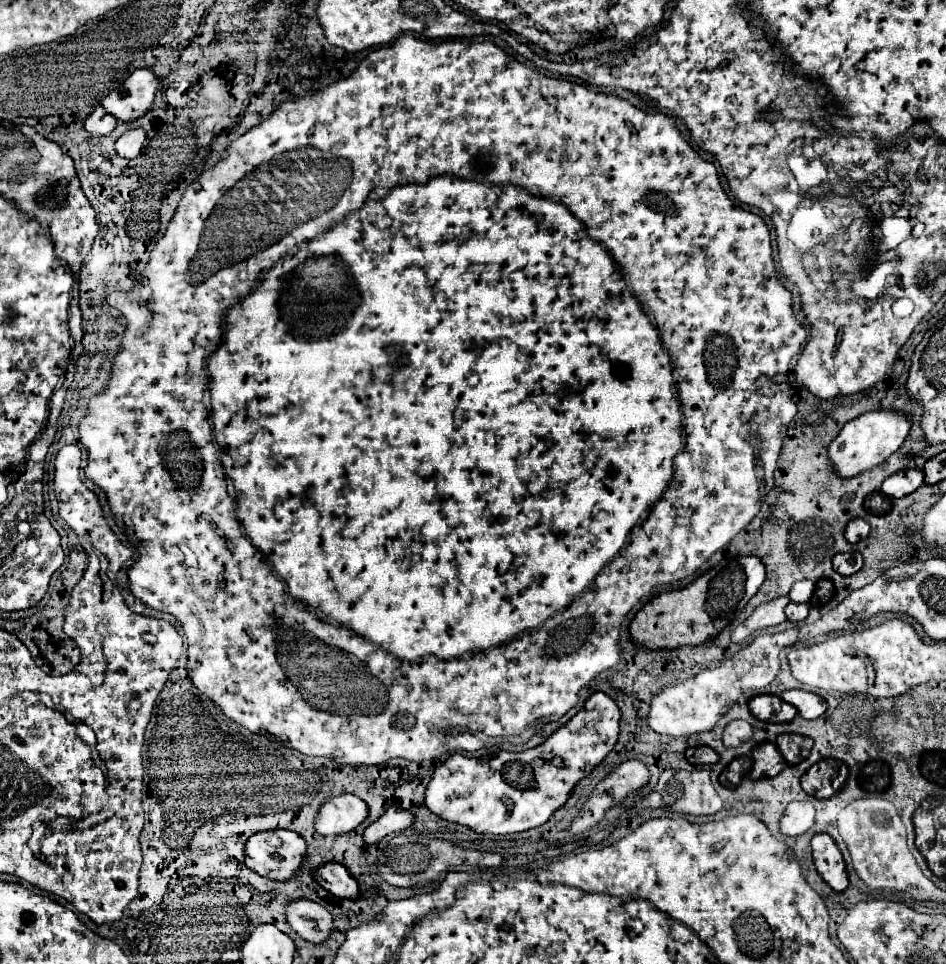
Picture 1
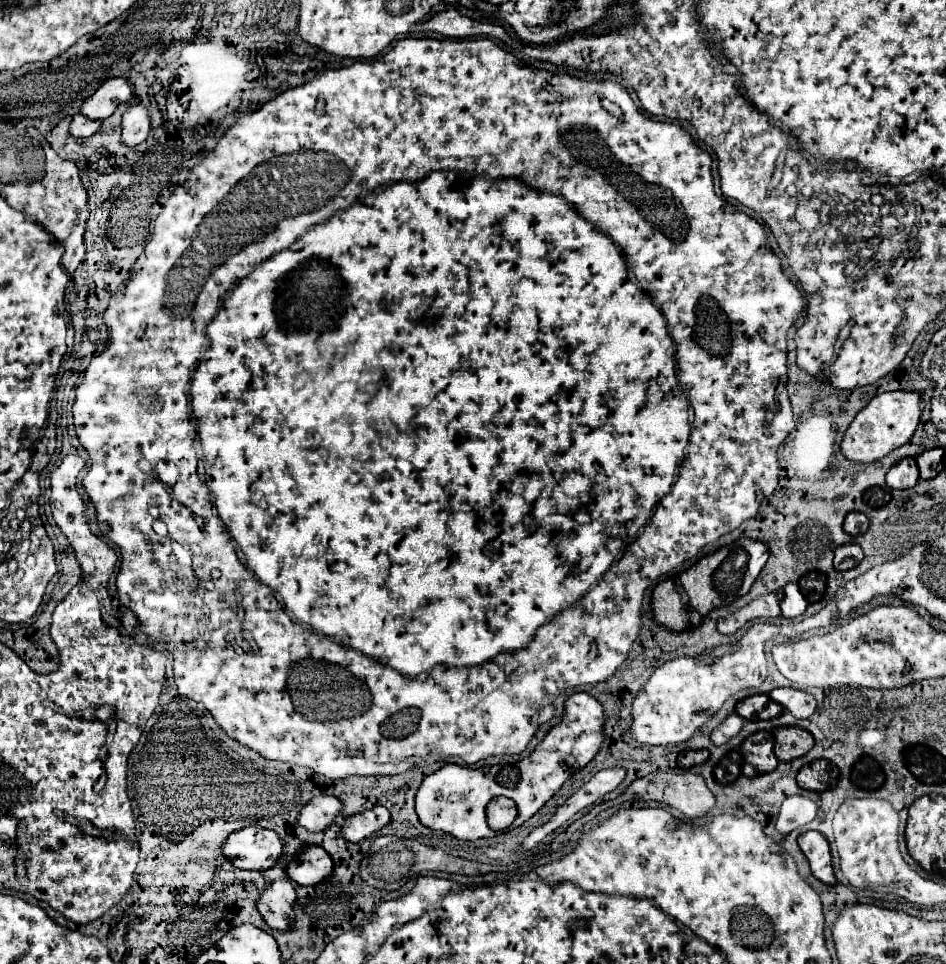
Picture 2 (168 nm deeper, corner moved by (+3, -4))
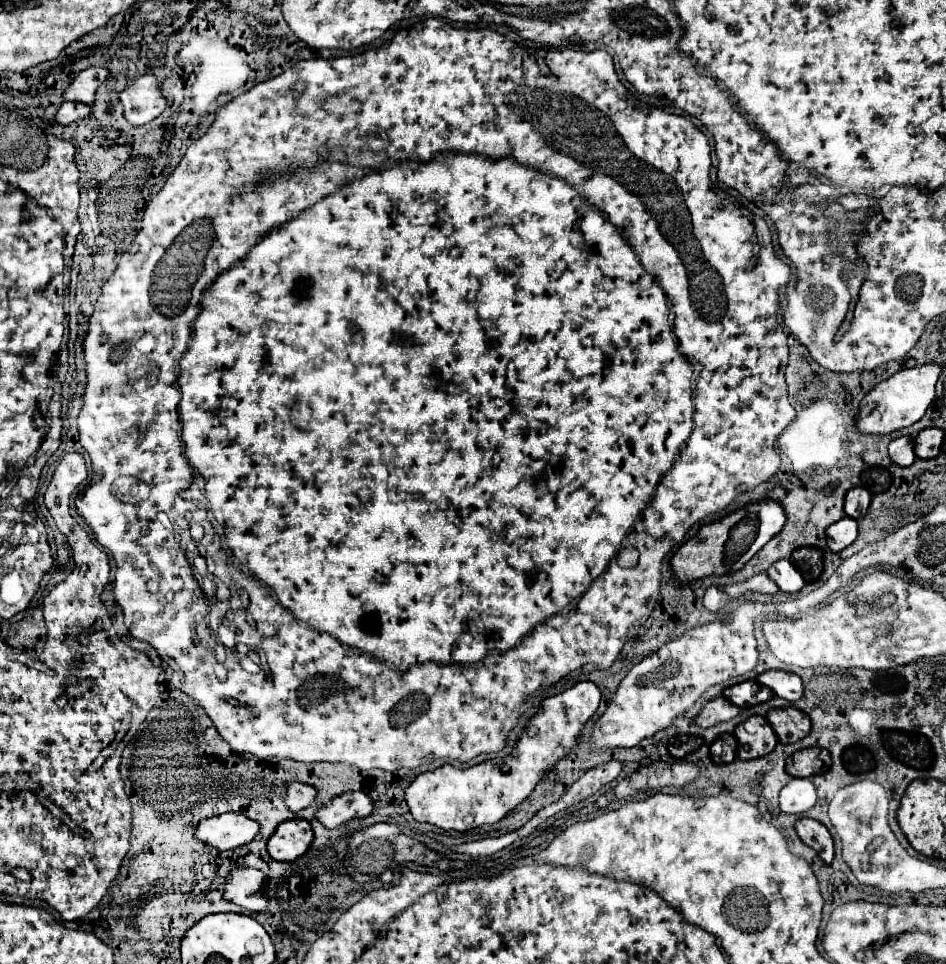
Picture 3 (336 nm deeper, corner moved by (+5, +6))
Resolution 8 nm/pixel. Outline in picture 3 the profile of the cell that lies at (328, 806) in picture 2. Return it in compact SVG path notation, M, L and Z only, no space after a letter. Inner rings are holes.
M294 782L288 786L288 796L286 796L286 806L292 810L292 812L298 812L298 810L304 810L308 808L312 802L314 802L314 796L318 792L306 784L300 784L300 782Z

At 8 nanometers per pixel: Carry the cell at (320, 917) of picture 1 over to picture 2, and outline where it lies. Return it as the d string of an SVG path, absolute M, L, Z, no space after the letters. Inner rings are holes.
M276 880L256 898L256 908L264 922L276 930L288 930L294 918L296 892L290 880Z

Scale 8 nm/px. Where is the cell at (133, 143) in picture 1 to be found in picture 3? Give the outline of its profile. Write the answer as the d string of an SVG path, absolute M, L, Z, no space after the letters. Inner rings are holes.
M144 74L126 86L126 90L120 92L120 102L124 106L124 118L132 126L148 124L166 108L166 100L152 74Z

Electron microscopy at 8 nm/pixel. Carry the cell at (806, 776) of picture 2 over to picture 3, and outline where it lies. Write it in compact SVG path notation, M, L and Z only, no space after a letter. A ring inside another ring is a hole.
M804 748L786 760L786 772L796 778L808 778L828 772L832 766L830 754L824 748Z

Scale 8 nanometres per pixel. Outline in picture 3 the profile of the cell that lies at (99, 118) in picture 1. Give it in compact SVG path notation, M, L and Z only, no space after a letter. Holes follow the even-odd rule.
M62 102L58 114L56 114L56 120L62 124L62 126L68 126L72 122L78 122L78 120L84 120L90 116L90 106L88 104L82 104L82 102Z

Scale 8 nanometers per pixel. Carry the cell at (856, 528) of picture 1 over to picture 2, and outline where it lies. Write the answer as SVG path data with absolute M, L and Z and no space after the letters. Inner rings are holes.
M850 512L844 520L844 530L850 534L850 536L858 536L858 534L864 534L868 530L868 518L862 514L862 512Z

